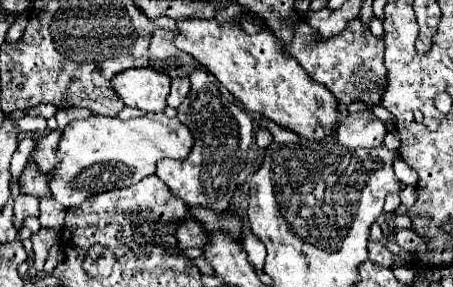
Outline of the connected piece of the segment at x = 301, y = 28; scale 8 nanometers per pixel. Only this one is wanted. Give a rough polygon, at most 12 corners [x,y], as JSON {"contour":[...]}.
{"contour":[[359,18],[281,44],[339,102],[381,104],[385,44]]}

